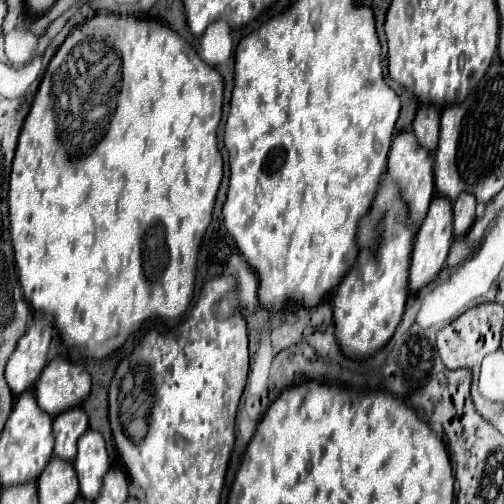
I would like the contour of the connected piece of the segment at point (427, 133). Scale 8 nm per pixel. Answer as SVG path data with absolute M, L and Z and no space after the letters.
M422 104L416 112L412 128L414 128L414 136L418 138L420 146L424 146L428 152L434 152L438 146L440 110L432 104Z

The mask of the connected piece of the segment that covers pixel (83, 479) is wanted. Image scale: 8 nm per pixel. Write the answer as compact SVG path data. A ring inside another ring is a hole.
M86 430L78 442L78 456L74 468L80 482L80 494L88 500L94 500L102 486L102 476L110 468L110 458L104 446L102 434Z

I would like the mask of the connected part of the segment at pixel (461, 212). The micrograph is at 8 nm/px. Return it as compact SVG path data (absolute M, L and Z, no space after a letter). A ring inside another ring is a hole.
M460 194L454 202L454 234L464 236L476 218L476 198L472 194Z

